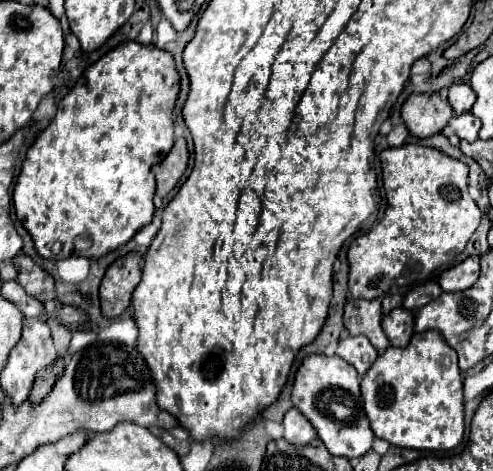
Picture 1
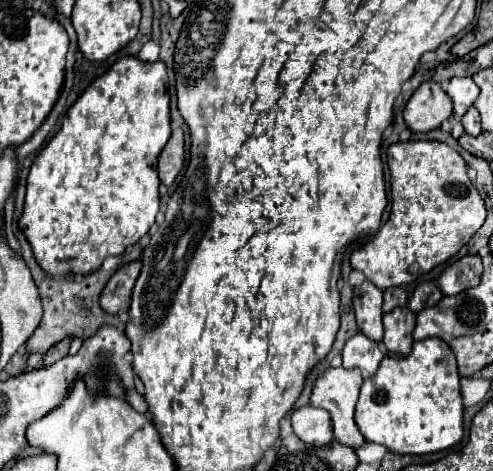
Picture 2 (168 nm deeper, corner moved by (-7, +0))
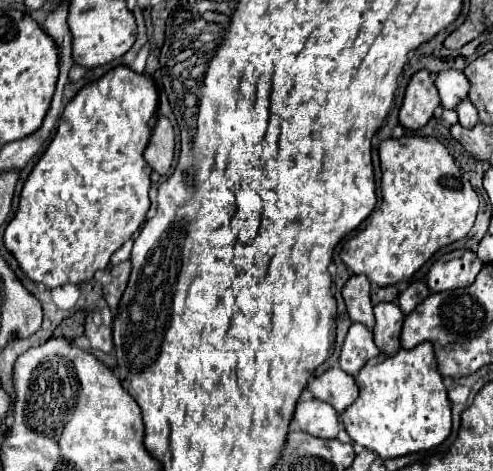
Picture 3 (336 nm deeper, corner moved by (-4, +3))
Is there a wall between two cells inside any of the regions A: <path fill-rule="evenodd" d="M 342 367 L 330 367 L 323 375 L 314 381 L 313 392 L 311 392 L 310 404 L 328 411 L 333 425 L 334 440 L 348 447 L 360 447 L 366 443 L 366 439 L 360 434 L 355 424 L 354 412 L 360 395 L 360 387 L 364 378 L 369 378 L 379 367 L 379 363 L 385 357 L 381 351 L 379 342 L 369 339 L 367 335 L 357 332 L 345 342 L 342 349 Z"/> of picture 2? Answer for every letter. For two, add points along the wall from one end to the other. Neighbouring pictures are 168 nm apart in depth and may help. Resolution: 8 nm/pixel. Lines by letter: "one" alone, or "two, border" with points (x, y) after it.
A: two, border (342, 367), (355, 368), (364, 377)

